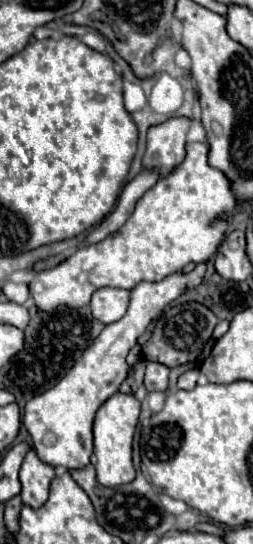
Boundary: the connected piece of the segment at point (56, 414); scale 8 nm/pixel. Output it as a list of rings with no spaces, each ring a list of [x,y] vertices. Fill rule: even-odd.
[[[197,264],[191,272],[175,272],[175,274],[169,274],[165,280],[159,280],[159,282],[141,282],[141,284],[137,284],[131,290],[131,302],[129,302],[127,314],[121,320],[117,320],[113,324],[107,324],[103,328],[103,332],[97,336],[97,340],[83,352],[79,362],[65,374],[65,378],[57,386],[53,386],[51,390],[47,390],[39,396],[35,396],[33,400],[29,400],[25,404],[23,424],[25,424],[27,432],[31,434],[33,450],[37,452],[37,456],[41,456],[41,460],[45,460],[45,464],[49,464],[53,468],[63,466],[67,470],[79,470],[79,468],[85,468],[89,464],[91,454],[93,454],[93,418],[95,418],[95,412],[111,394],[115,394],[119,390],[119,384],[127,378],[127,372],[129,372],[129,366],[125,362],[127,352],[137,344],[137,338],[147,330],[151,320],[163,312],[163,308],[167,304],[171,304],[181,294],[185,294],[185,292],[189,292],[189,290],[193,290],[201,284],[203,274],[205,274],[205,264]]]

